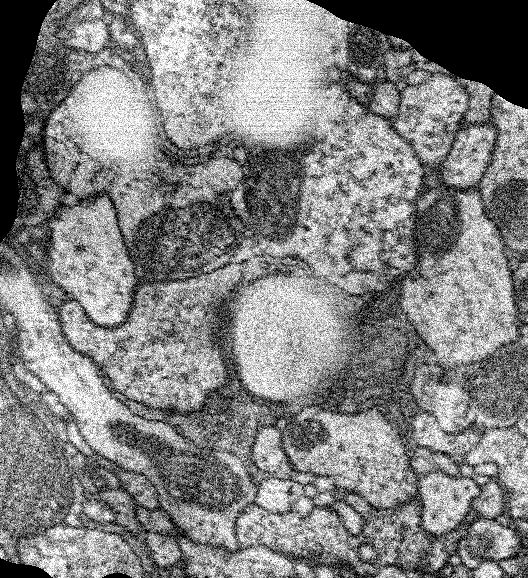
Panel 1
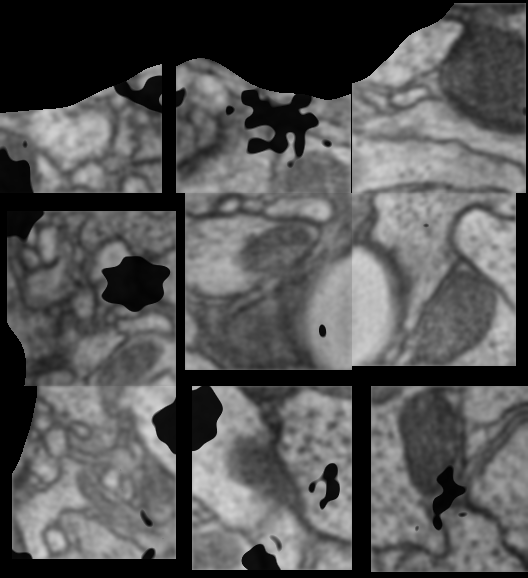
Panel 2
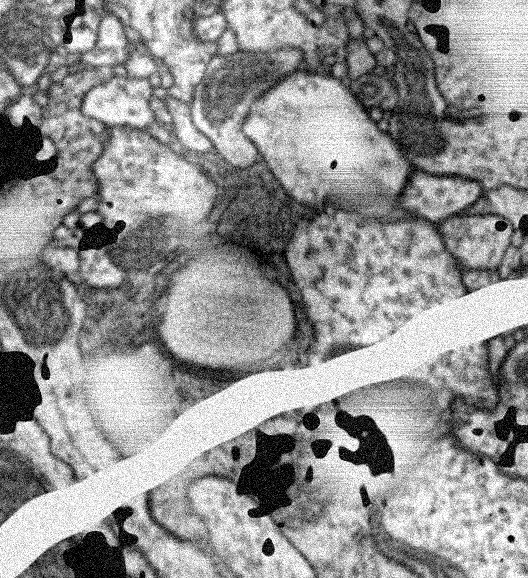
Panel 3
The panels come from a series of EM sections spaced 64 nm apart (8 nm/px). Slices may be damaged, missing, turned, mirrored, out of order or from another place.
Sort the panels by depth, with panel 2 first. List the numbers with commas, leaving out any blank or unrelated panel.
2, 3, 1

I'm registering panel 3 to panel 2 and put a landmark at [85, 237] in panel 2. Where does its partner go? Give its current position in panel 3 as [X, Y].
[77, 75]

